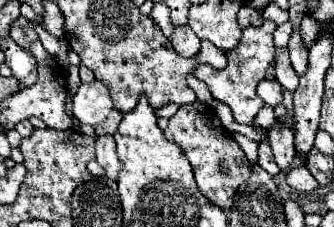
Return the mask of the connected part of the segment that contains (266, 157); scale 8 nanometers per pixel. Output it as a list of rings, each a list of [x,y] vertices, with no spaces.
[[[261,142],[259,144],[259,166],[263,170],[267,170],[271,176],[279,174],[279,166],[275,166],[275,160],[273,160],[273,152],[271,152],[271,146],[267,142]]]

